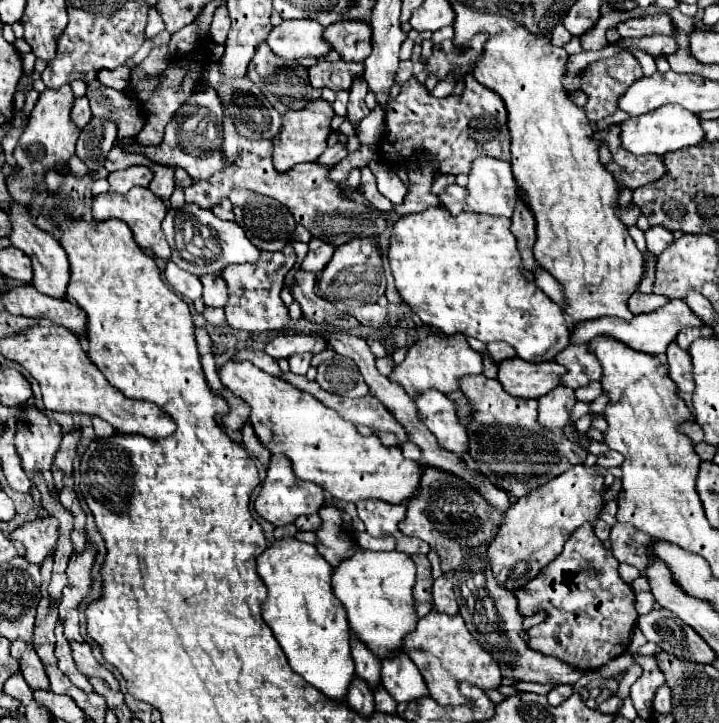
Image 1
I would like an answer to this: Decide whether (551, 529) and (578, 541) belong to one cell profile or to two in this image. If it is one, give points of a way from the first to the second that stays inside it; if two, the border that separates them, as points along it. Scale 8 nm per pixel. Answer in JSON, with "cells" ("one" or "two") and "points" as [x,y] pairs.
{"cells":"two","points":[[531,580],[537,579],[541,570],[561,554],[565,542],[579,526],[582,526],[585,522],[594,523]]}

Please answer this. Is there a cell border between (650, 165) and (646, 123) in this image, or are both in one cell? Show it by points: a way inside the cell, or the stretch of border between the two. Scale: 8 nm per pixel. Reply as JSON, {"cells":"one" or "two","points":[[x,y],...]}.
{"cells":"two","points":[[618,126],[619,138],[621,139],[621,146],[626,151],[638,155],[657,155],[660,157],[664,157]]}

